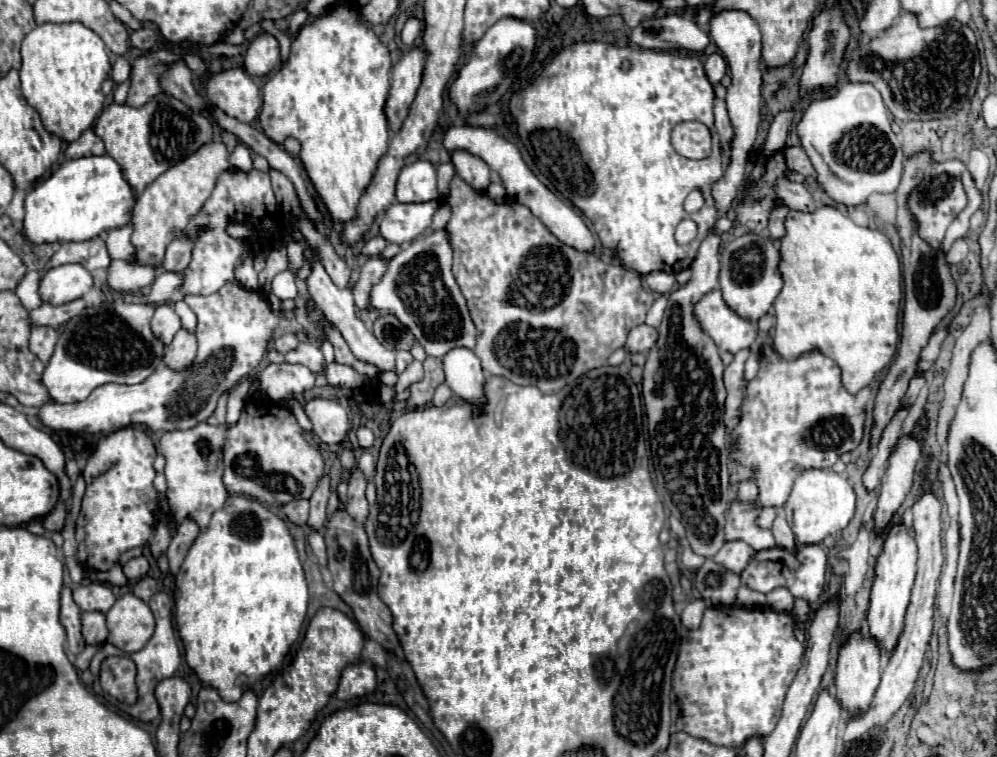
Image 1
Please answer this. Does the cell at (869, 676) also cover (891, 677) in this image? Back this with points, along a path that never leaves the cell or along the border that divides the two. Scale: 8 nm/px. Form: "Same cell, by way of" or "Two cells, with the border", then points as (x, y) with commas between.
Two cells, with the border (849, 716), (859, 718), (862, 713), (869, 709), (869, 704), (872, 702), (872, 697), (881, 681), (883, 661)

